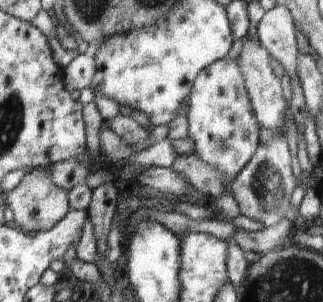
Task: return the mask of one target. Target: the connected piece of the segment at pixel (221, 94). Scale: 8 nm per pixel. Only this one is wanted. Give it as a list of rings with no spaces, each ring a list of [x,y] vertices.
[[[238,58],[219,59],[203,68],[193,82],[187,103],[188,137],[194,142],[195,156],[234,180],[260,144],[260,126],[251,108],[244,76],[238,68]]]

